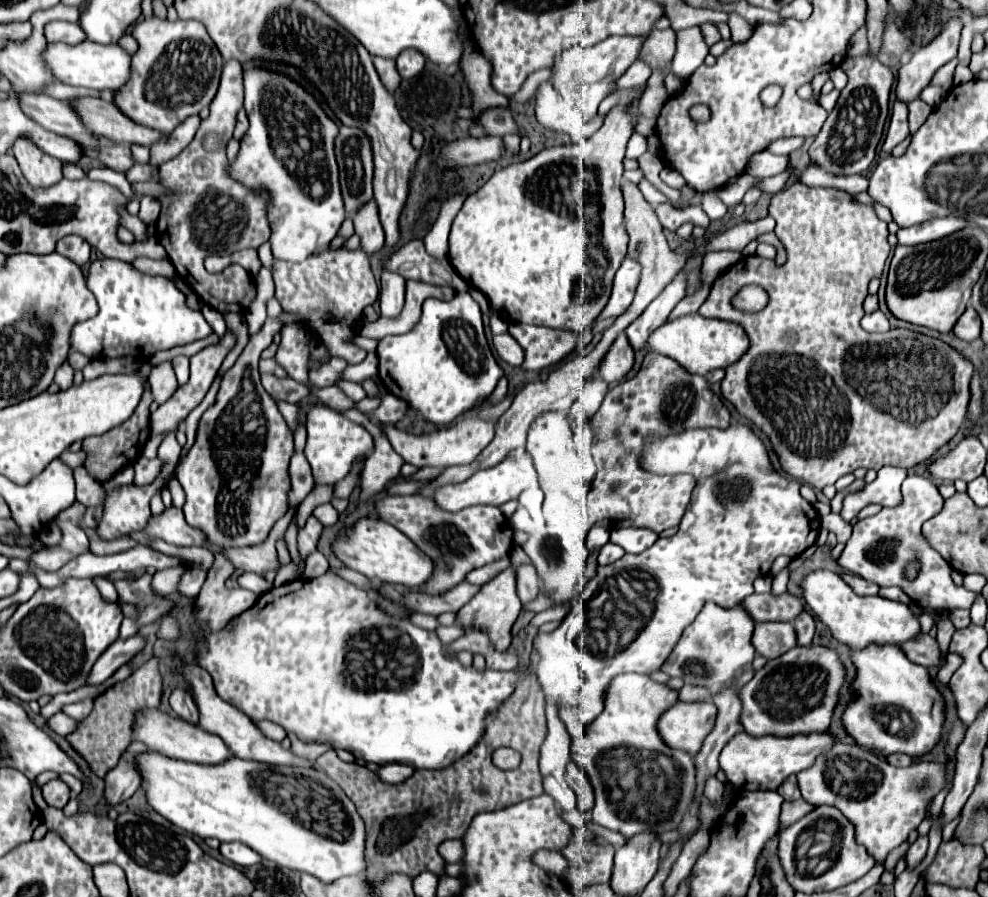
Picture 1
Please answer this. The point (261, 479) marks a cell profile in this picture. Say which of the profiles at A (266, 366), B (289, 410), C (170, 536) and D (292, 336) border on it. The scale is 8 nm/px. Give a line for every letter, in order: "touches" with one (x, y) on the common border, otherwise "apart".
A: touches (258, 366)
B: touches (283, 416)
C: touches (193, 527)
D: touches (289, 324)

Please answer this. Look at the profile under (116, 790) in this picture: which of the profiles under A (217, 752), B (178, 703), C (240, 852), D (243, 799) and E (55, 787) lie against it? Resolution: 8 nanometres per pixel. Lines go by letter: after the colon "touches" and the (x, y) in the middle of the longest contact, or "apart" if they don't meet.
A: touches (141, 743)
B: apart
C: apart
D: touches (137, 766)
E: apart

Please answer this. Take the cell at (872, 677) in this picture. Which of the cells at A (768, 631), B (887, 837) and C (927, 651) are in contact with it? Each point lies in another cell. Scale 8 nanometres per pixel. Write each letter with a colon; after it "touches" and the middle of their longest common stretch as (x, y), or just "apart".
A: apart
B: touches (869, 750)
C: touches (911, 660)

